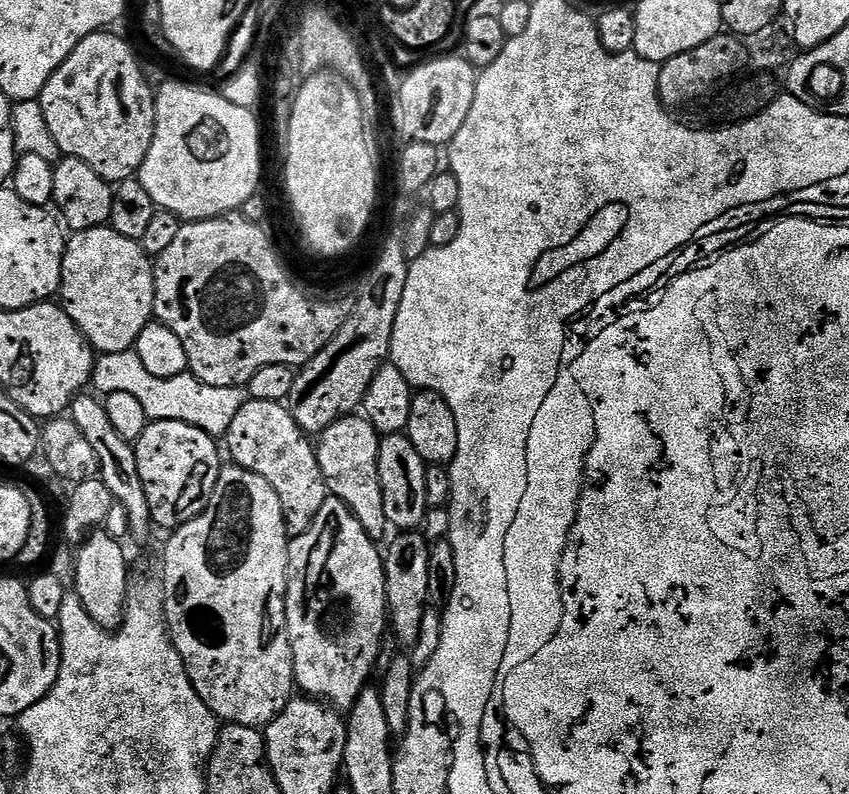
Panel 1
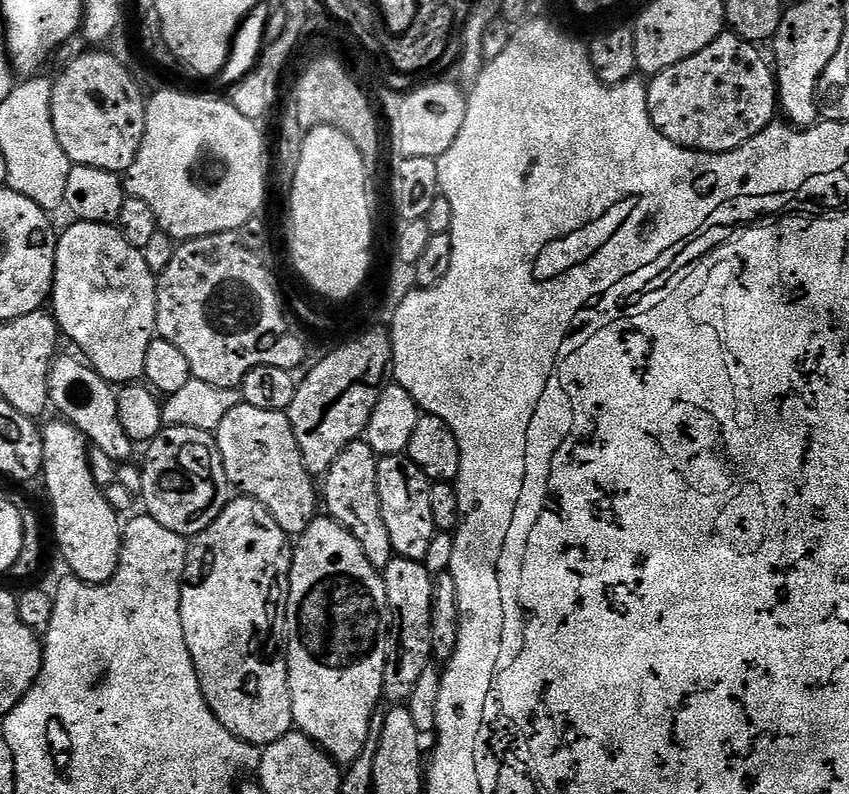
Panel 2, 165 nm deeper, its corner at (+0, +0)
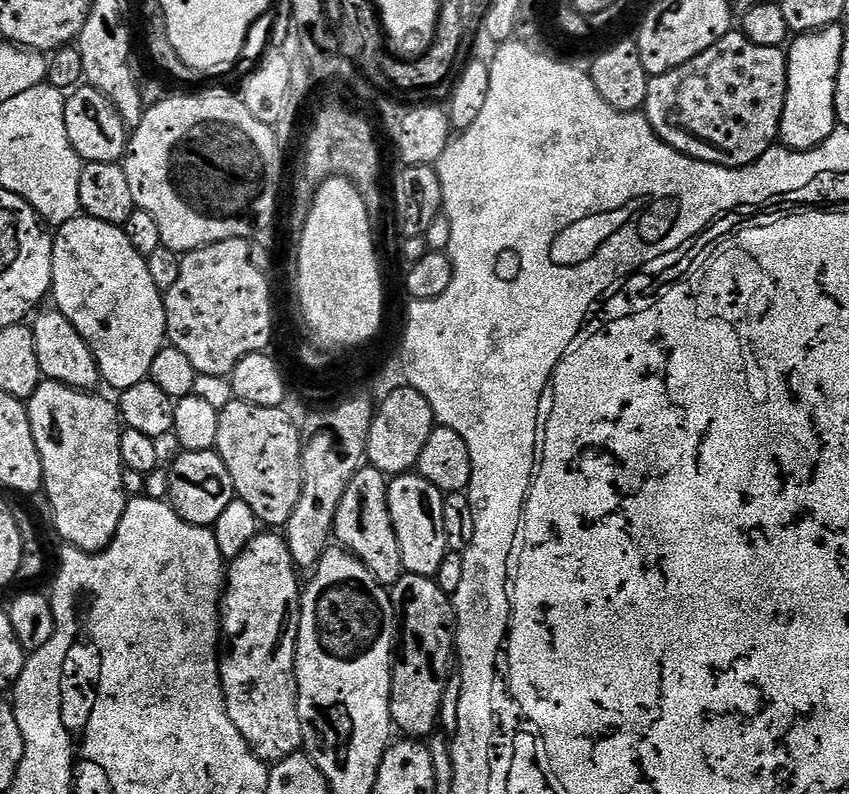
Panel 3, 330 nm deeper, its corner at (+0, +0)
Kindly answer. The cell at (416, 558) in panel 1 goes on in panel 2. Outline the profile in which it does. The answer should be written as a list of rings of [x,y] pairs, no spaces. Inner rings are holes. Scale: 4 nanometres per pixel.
[[[393,558],[383,569],[384,585],[388,595],[388,605],[394,617],[395,627],[400,632],[400,664],[390,662],[384,675],[383,699],[392,706],[404,706],[409,703],[426,669],[433,663],[431,646],[431,612],[434,606],[433,575],[418,560]]]

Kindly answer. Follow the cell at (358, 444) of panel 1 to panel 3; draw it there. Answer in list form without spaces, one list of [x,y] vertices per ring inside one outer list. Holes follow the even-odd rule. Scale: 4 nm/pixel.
[[[361,466],[354,478],[350,478],[346,494],[342,494],[342,506],[338,506],[334,529],[335,539],[358,557],[368,567],[370,574],[374,574],[374,578],[378,578],[378,582],[385,586],[396,584],[405,573],[402,554],[398,550],[398,538],[390,518],[388,481],[389,477],[377,468]]]

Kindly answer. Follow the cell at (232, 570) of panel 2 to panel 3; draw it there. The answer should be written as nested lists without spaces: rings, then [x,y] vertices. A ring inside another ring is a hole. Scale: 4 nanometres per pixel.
[[[264,530],[257,534],[248,546],[233,559],[226,568],[226,595],[222,600],[222,632],[226,637],[226,651],[220,661],[220,681],[224,687],[226,706],[230,714],[230,722],[238,726],[238,734],[246,738],[246,742],[252,748],[252,753],[258,759],[265,762],[284,760],[288,756],[297,755],[301,751],[304,735],[302,734],[302,722],[298,718],[298,694],[296,693],[296,639],[298,638],[298,626],[300,625],[300,593],[302,580],[299,580],[298,569],[288,549],[287,539],[283,535],[275,536],[275,531]]]

